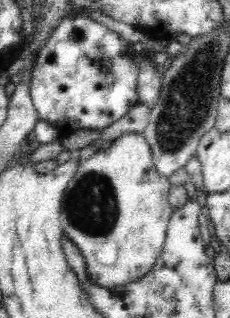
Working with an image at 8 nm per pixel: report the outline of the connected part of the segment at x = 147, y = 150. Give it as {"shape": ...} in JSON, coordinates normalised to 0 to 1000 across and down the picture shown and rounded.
{"shape":[[[543,418],[517,428],[500,443],[474,450],[461,465],[426,472],[361,516],[343,516],[339,535],[322,541],[322,553],[304,560],[304,572],[296,572],[287,591],[278,591],[257,695],[278,742],[296,745],[296,752],[330,770],[339,792],[365,808],[365,827],[374,827],[365,852],[374,852],[383,877],[391,877],[409,896],[478,912],[552,896],[565,884],[596,884],[665,846],[665,836],[683,827],[687,808],[704,805],[717,742],[726,739],[726,711],[743,673],[752,670],[748,651],[735,645],[739,594],[739,572],[730,572],[722,560],[683,538],[678,525],[670,525],[657,459],[643,453],[626,418]]]}

